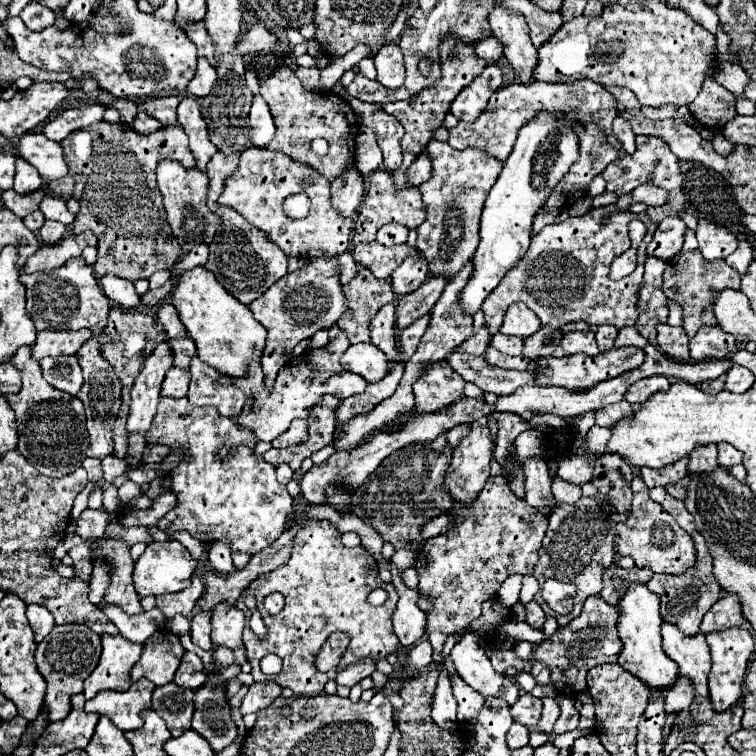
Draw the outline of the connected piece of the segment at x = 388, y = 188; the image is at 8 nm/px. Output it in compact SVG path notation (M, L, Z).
M377 169L371 173L369 177L369 187L365 193L365 199L359 205L357 211L357 219L355 219L355 235L353 235L353 245L359 243L371 243L379 231L379 227L383 227L385 223L401 223L407 225L409 229L415 229L423 223L425 219L425 205L421 201L419 189L417 187L409 187L409 189L397 189L393 185L391 173Z

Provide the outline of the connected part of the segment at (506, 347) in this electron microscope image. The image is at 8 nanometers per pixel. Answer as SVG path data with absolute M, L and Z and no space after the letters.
M497 333L491 341L491 347L499 349L501 353L507 353L507 355L521 355L523 353L523 337L511 337L511 335Z

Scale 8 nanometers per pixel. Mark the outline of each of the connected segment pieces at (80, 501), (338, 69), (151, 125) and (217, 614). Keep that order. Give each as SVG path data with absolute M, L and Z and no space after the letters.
M104 479L98 481L97 483L91 483L90 481L84 487L84 489L75 498L73 508L71 511L71 521L77 522L80 518L81 513L88 507L87 500L91 491L104 484Z
M361 45L361 47L355 47L353 51L349 51L347 55L331 61L331 65L321 71L321 85L323 85L323 89L331 89L341 79L341 75L345 71L353 69L363 57L367 57L367 53L369 53L369 47Z
M139 113L139 115L135 117L135 121L133 121L133 129L139 131L141 135L147 135L147 133L151 133L151 131L157 131L159 127L161 127L161 123L159 123L157 119L145 115L145 113Z
M219 603L213 611L213 633L211 633L211 643L215 647L229 647L237 649L241 647L241 633L245 627L245 617L239 609L229 607L227 603Z

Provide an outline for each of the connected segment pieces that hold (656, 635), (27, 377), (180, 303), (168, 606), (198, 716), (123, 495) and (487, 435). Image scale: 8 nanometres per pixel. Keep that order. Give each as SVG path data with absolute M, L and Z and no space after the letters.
M615 579L615 587L623 591L619 599L619 637L623 641L623 649L619 653L619 665L641 679L651 691L667 691L671 689L679 679L679 667L675 661L671 661L663 649L661 649L661 615L659 615L659 595L651 593L641 583L631 583L625 587L623 581Z
M21 347L11 361L21 371L21 377L23 377L23 387L19 395L7 395L9 407L15 411L15 417L17 417L19 453L39 473L47 477L71 475L77 467L81 467L89 447L83 403L77 397L57 391L55 387L49 387L45 383L39 369L39 361L31 359L31 347Z
M195 267L181 273L169 301L175 305L187 335L195 341L197 357L219 371L219 375L239 379L247 375L247 365L251 359L261 359L265 347L265 327L255 321L247 305L239 303L217 283L211 271Z
M199 575L191 577L191 587L179 591L179 593L167 593L157 597L157 607L165 613L167 619L171 619L175 613L189 615L191 609L197 605L199 597L203 595L203 583Z
M207 675L207 683L195 691L195 715L191 729L203 735L213 751L223 751L237 737L237 727L231 721L229 703L225 697L225 687L219 685L221 681L221 677Z
M125 481L121 487L119 487L119 501L121 503L129 503L135 495L141 493L141 487L133 481Z
M481 417L481 419L471 423L469 433L453 449L453 459L451 459L451 465L447 469L447 487L449 487L449 493L455 501L471 503L475 499L475 495L483 489L483 485L489 477L491 457L493 457L493 437L491 437L491 431L487 427L487 419Z

